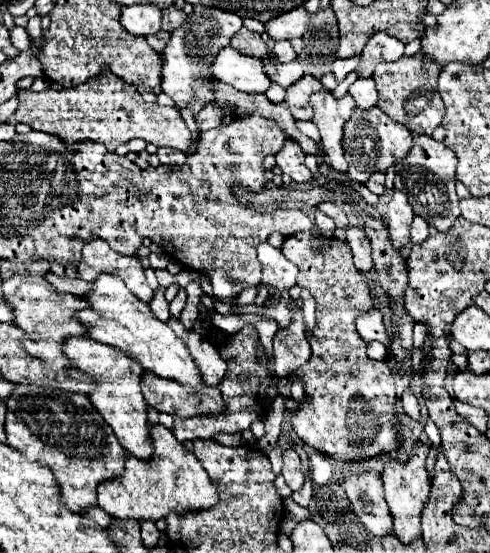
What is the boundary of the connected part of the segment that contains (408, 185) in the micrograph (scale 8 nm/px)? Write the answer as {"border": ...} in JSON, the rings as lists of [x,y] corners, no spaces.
{"border":[[[413,136],[413,148],[409,152],[409,156],[403,158],[403,164],[401,162],[395,166],[395,190],[401,190],[407,198],[409,198],[409,204],[413,206],[413,212],[415,216],[421,216],[425,218],[425,222],[437,230],[449,230],[449,226],[461,216],[461,210],[459,210],[459,196],[455,192],[455,168],[457,168],[457,156],[453,154],[453,150],[449,150],[443,142],[435,142],[433,138],[429,136]]]}

